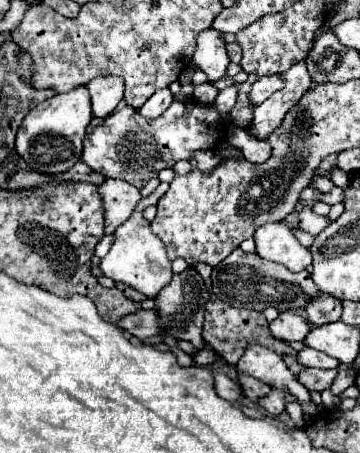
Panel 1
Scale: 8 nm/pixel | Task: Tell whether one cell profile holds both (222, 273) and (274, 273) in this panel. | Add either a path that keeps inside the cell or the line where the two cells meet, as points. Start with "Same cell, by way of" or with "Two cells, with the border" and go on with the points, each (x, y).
Same cell, by way of (247, 275)

